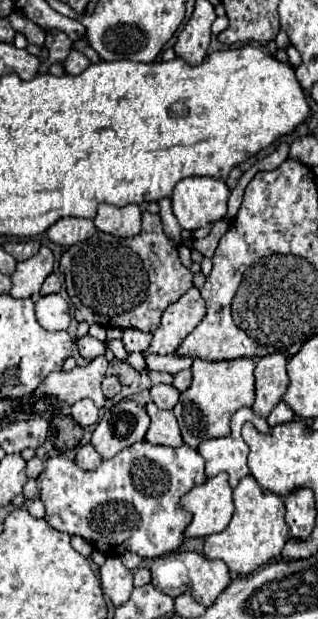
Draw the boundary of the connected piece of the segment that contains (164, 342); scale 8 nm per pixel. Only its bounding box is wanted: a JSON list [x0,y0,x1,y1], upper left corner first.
[144,287,204,357]

